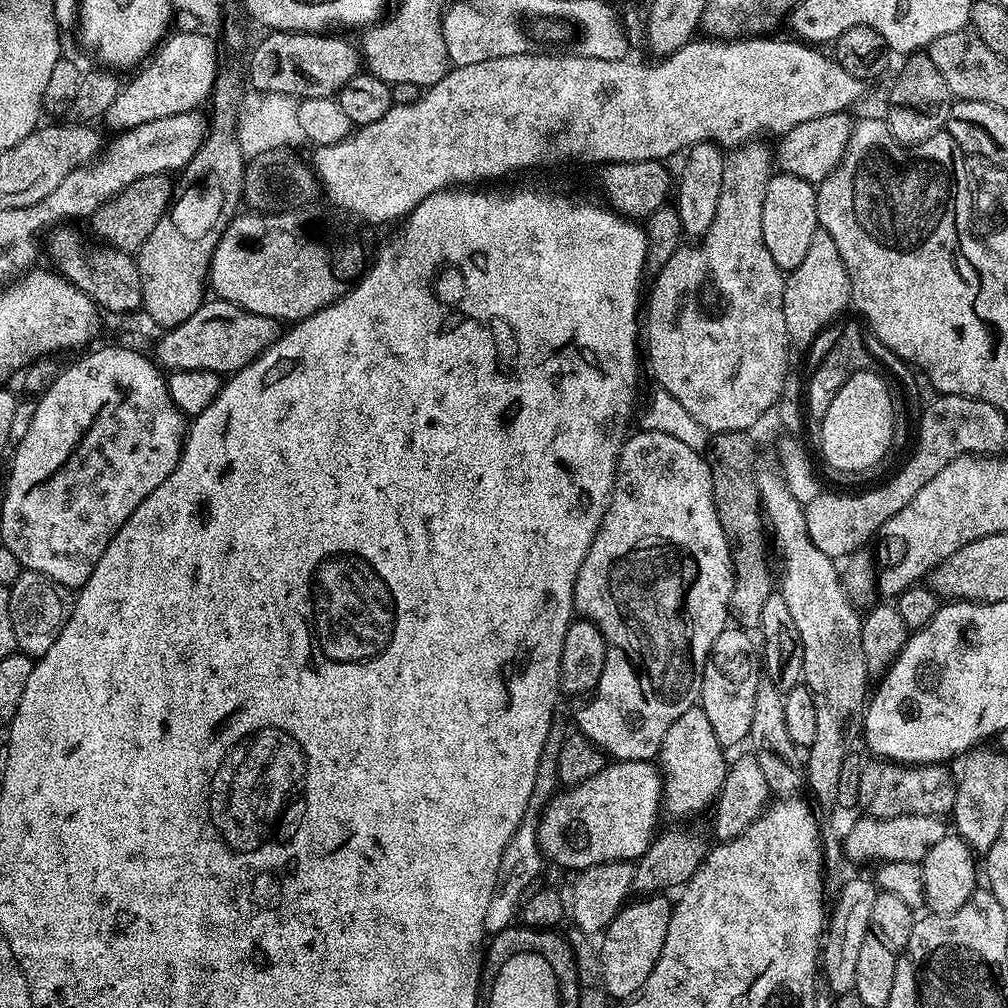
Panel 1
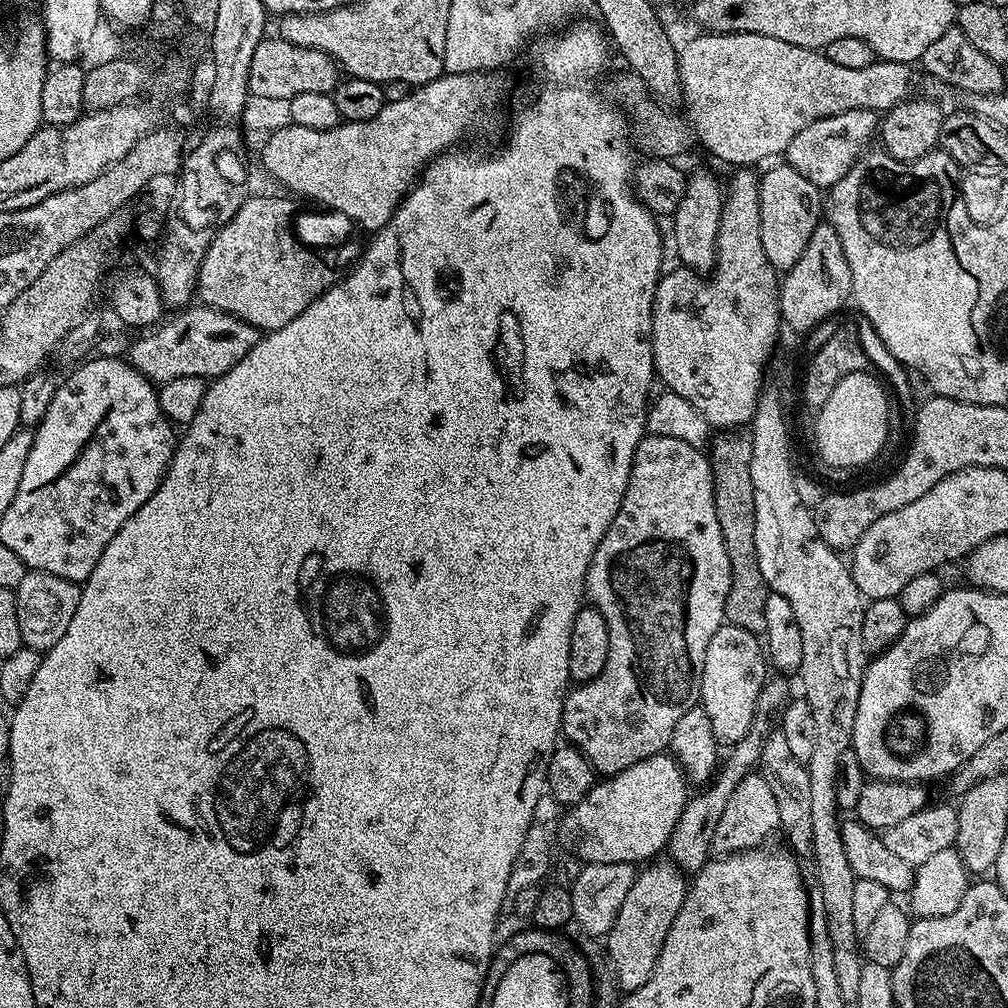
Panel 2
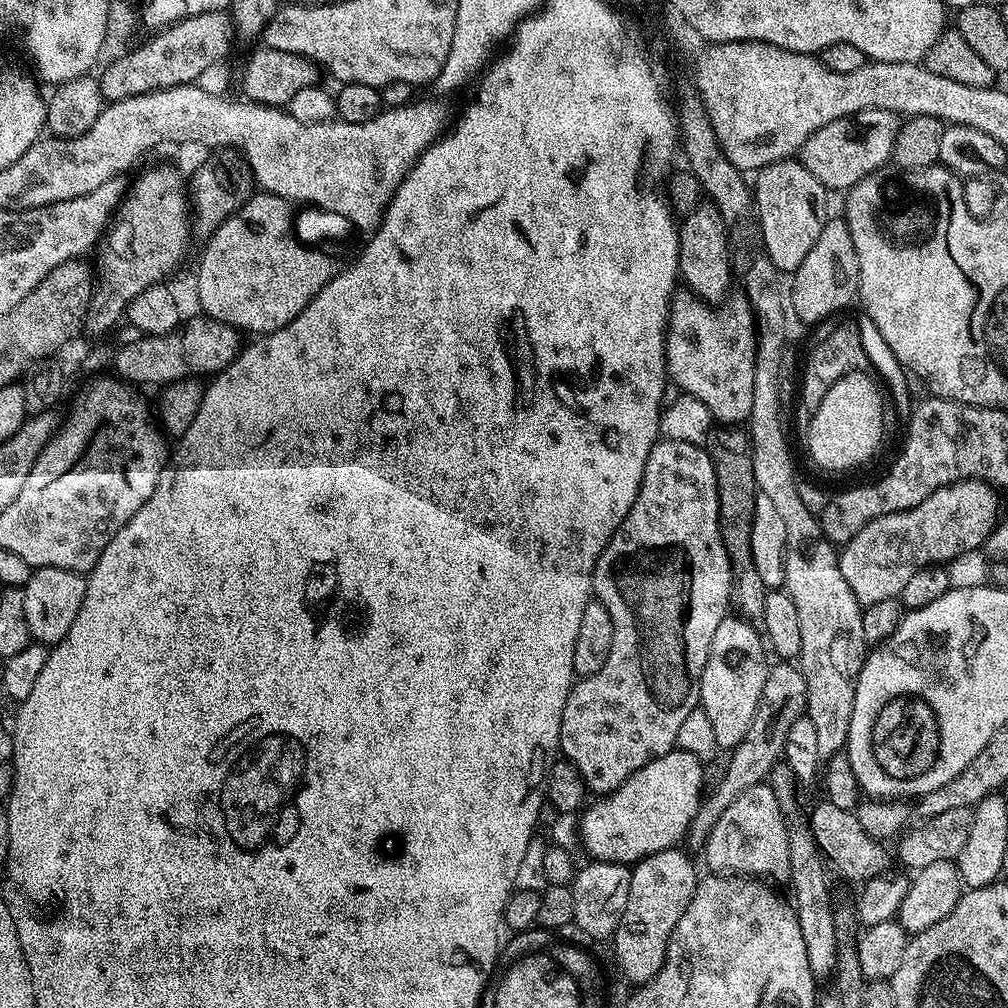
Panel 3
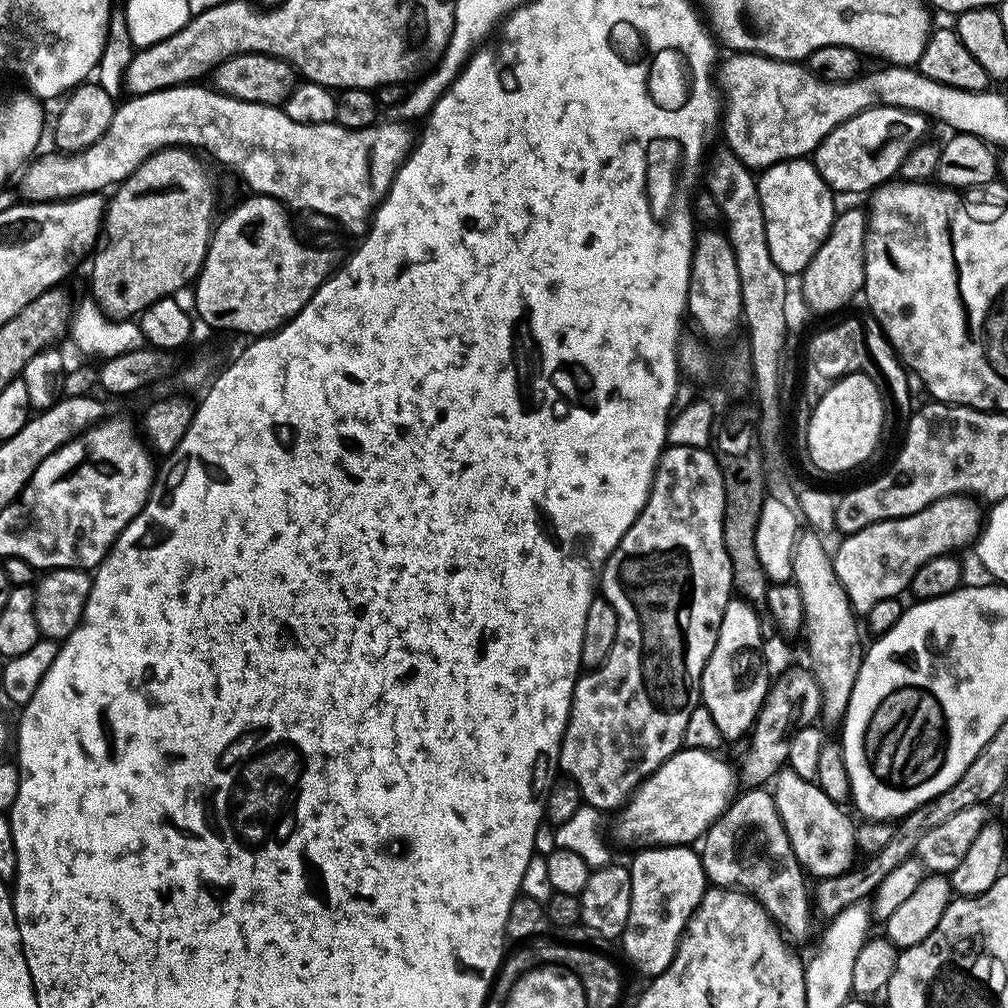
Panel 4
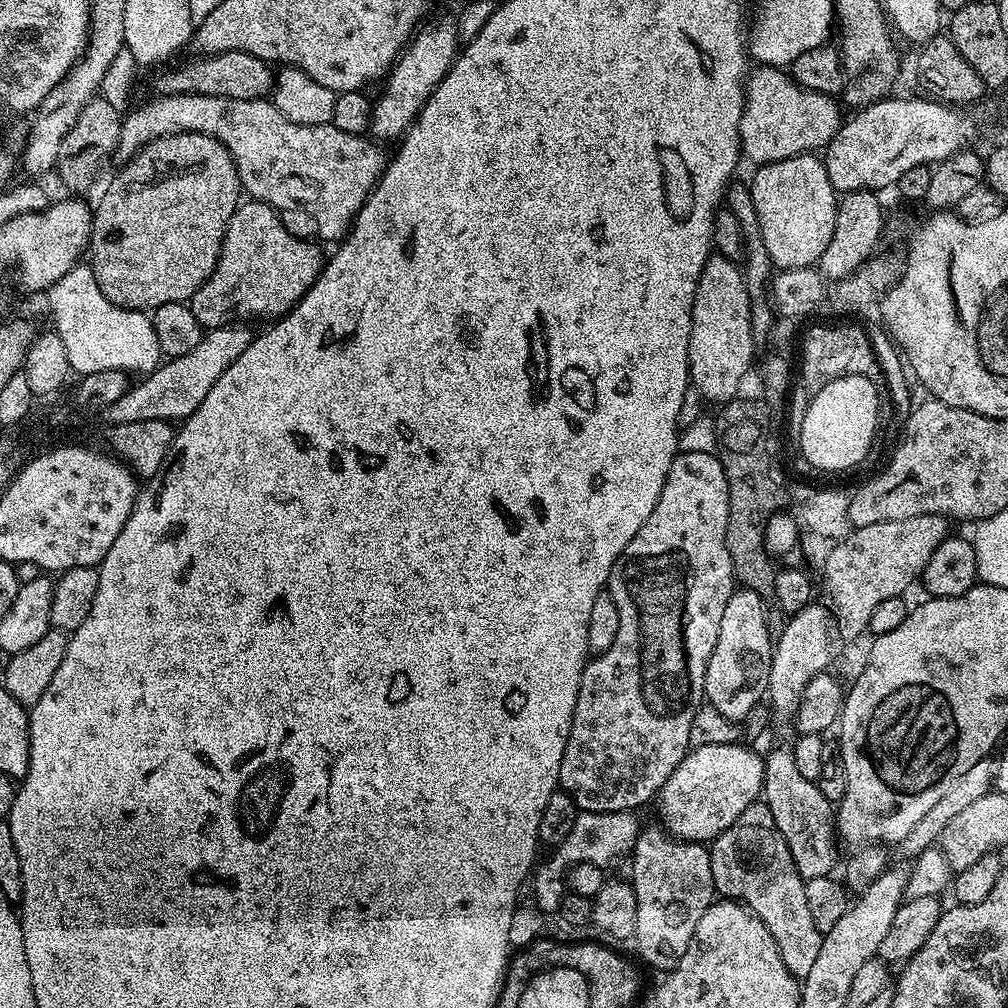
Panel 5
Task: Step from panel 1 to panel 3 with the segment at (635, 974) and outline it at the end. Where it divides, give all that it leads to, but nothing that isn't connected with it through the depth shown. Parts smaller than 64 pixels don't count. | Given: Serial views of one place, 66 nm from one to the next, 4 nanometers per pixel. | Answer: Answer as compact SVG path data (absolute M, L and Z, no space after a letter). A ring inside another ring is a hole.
M679 847L667 848L665 852L650 854L644 860L637 860L632 868L630 878L630 898L626 898L626 910L622 913L622 922L618 922L616 935L611 937L610 944L616 947L616 960L620 963L623 979L629 985L639 986L650 983L662 970L662 962L666 958L666 950L670 942L670 934L674 934L674 926L678 926L678 918L686 914L686 906L690 906L690 898L694 898L698 875L687 851L680 852Z

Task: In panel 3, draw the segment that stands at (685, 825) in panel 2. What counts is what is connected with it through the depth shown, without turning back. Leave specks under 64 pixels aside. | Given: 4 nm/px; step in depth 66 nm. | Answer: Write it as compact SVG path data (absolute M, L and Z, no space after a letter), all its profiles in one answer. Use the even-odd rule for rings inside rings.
M778 662L769 667L766 683L762 688L762 697L759 699L750 730L746 730L746 738L742 738L740 745L731 749L729 756L732 757L728 760L728 769L725 770L724 777L717 782L716 789L713 792L711 789L703 797L700 812L694 818L686 837L689 849L703 849L710 830L714 830L714 822L722 818L726 806L730 806L730 802L734 802L734 798L738 798L742 790L750 790L750 786L765 783L771 777L772 767L781 763L784 745L787 744L790 734L790 726L798 717L805 715L807 702L806 678L795 663Z

